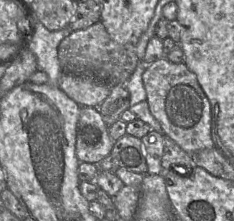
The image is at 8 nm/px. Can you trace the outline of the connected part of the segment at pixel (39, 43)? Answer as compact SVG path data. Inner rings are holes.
M35 18L35 32L29 43L29 49L36 57L38 70L47 74L49 83L52 85L58 86L63 75L58 59L58 46L72 32L73 30L69 27L49 31Z

